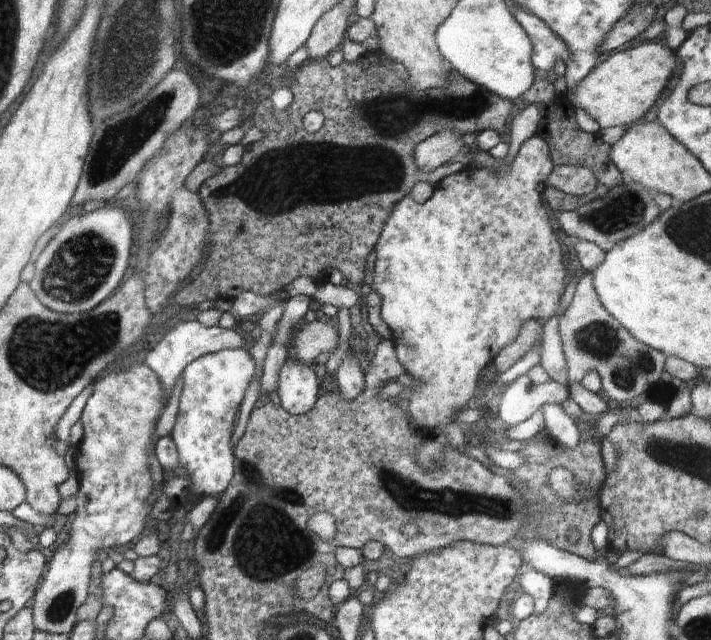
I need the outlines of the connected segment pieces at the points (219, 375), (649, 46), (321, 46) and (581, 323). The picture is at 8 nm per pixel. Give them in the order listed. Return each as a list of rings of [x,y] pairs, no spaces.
[[[243,348],[205,354],[184,367],[179,410],[171,437],[178,450],[180,466],[188,472],[188,476],[172,478],[168,486],[164,482],[162,484],[162,492],[170,500],[172,510],[192,508],[202,496],[219,497],[230,484],[234,476],[233,446],[230,442],[235,428],[234,417],[239,413],[256,369],[252,354]]]
[[[647,41],[631,47],[614,52],[606,60],[596,64],[590,74],[578,84],[578,90],[567,94],[568,101],[575,107],[582,108],[601,128],[626,127],[640,120],[658,100],[676,68],[676,54],[668,46]]]
[[[338,3],[316,21],[305,44],[308,48],[308,61],[326,60],[331,52],[340,50],[349,26],[347,15],[342,4]]]
[[[591,273],[584,274],[578,282],[570,305],[559,318],[559,333],[566,358],[567,386],[581,384],[590,370],[596,370],[602,382],[600,394],[609,402],[626,402],[660,383],[667,356],[636,340],[606,310],[593,286]]]

